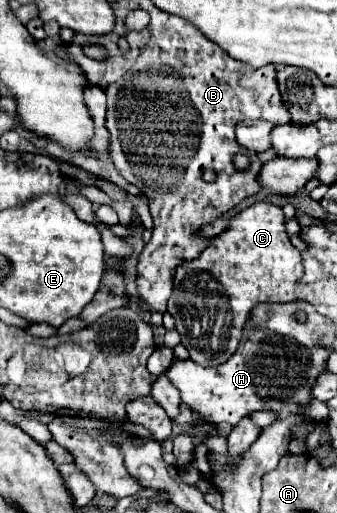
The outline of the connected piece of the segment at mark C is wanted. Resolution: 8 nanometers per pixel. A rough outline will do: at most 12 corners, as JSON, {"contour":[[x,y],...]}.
{"contour":[[256,203],[176,269],[190,359],[222,365],[256,303],[306,299],[284,213]]}

